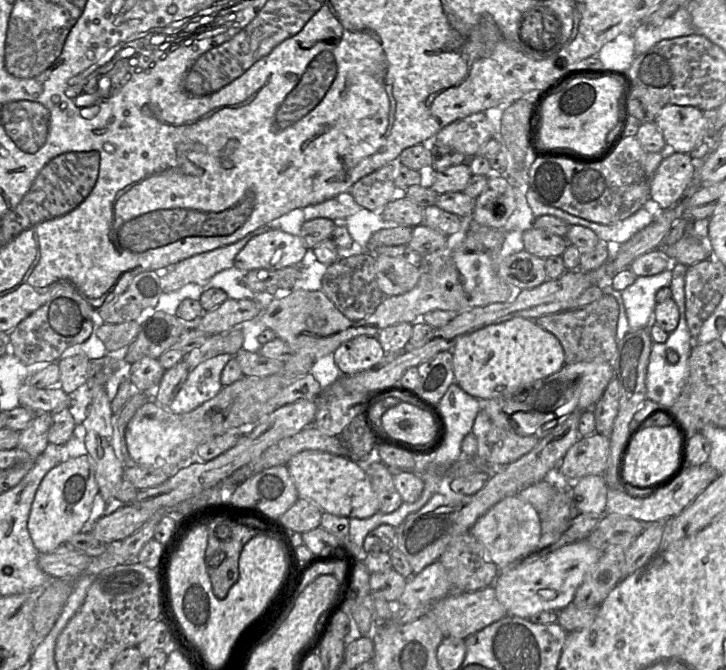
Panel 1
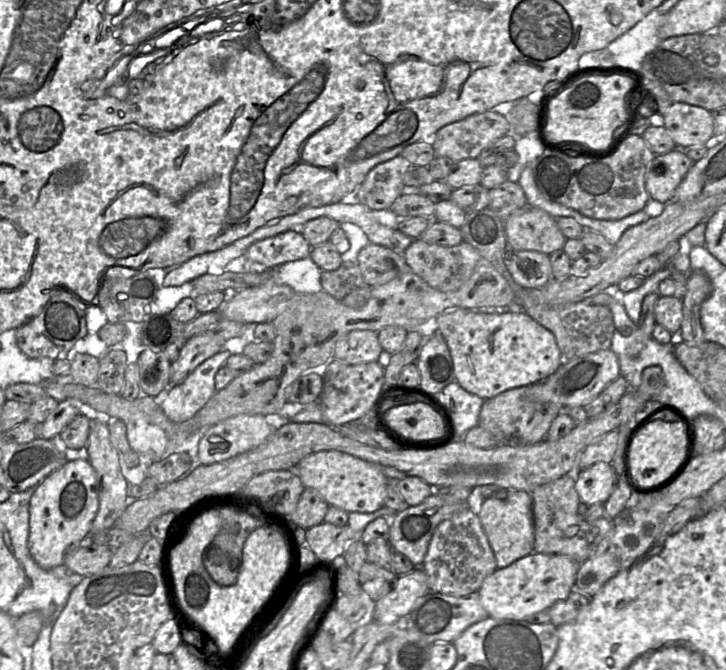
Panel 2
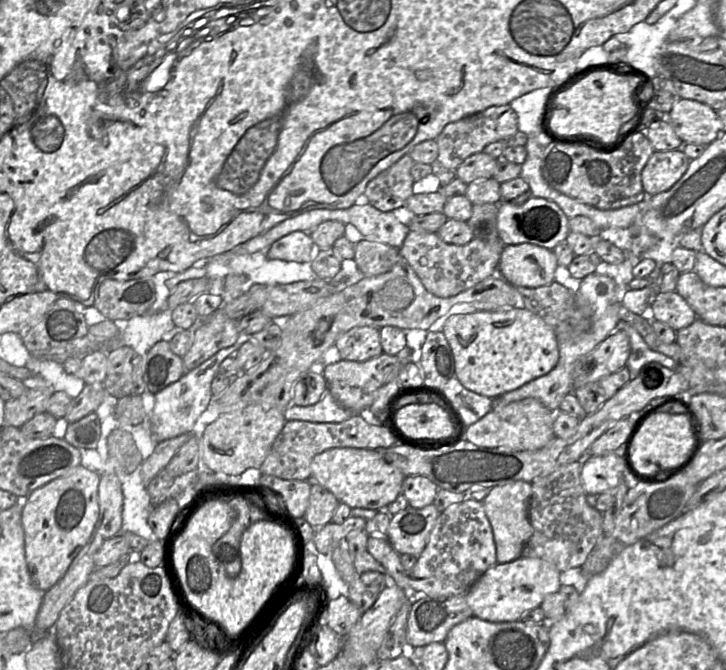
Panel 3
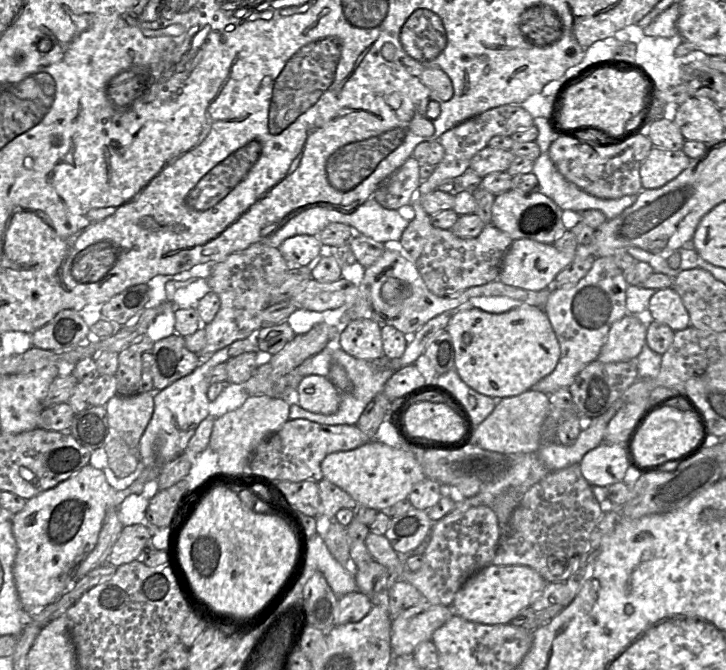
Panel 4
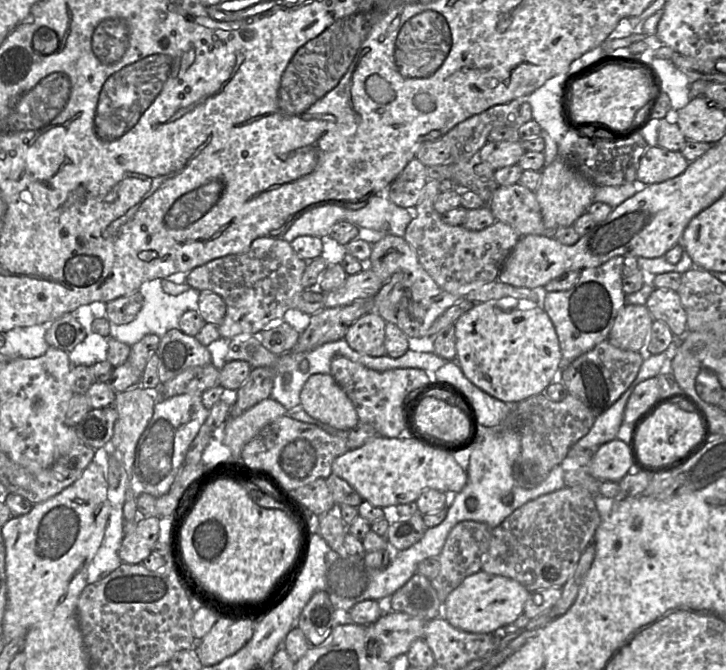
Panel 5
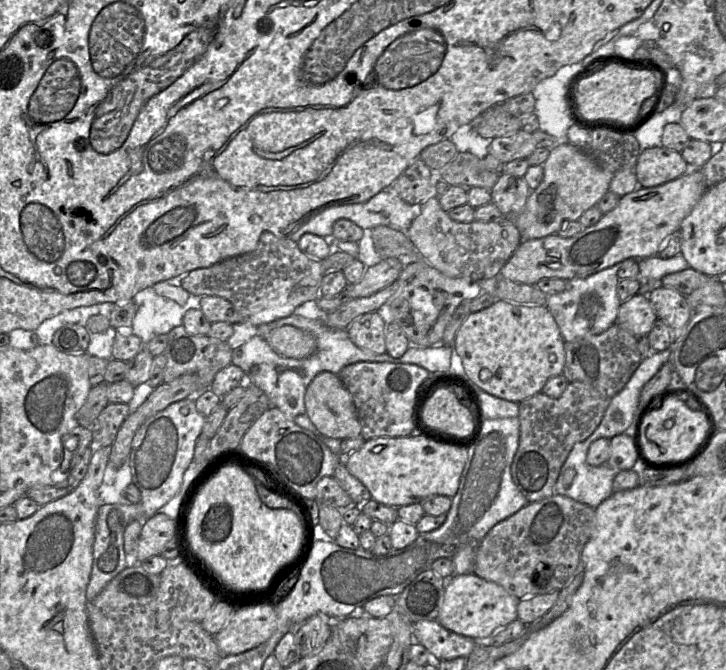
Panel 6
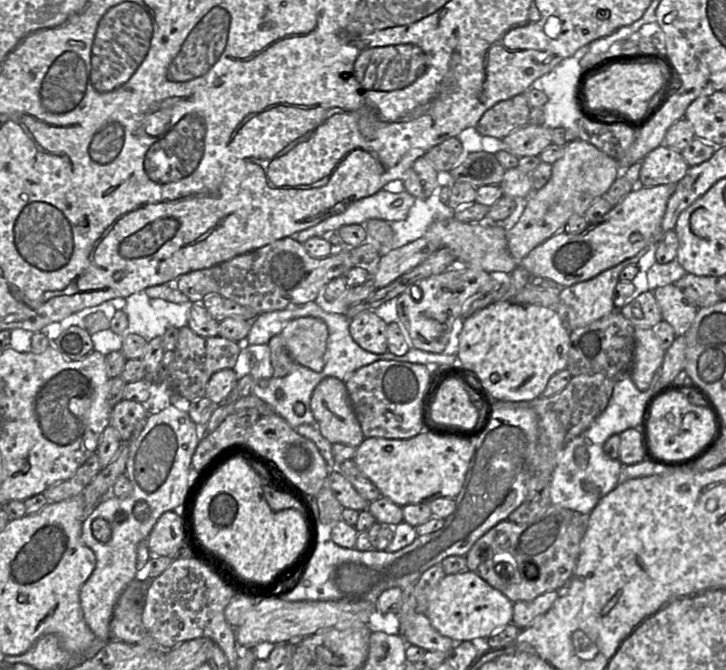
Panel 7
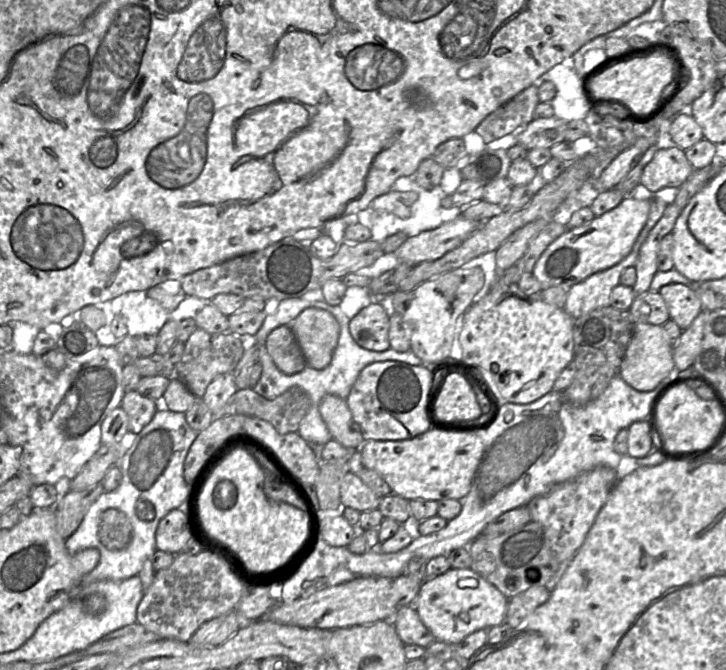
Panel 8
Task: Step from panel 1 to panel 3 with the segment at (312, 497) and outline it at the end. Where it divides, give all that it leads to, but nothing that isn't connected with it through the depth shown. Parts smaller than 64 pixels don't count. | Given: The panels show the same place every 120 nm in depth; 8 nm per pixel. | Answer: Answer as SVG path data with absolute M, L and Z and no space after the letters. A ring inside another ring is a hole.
M332 448L316 455L310 464L311 482L330 491L350 508L385 510L402 493L404 474L389 464L379 450Z

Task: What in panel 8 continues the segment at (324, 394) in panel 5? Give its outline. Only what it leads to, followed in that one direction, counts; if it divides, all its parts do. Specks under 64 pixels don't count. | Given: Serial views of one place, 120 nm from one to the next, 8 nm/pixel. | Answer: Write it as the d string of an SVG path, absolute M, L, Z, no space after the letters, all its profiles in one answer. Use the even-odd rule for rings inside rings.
M325 395L320 401L319 411L333 439L349 450L359 450L365 440L345 399Z

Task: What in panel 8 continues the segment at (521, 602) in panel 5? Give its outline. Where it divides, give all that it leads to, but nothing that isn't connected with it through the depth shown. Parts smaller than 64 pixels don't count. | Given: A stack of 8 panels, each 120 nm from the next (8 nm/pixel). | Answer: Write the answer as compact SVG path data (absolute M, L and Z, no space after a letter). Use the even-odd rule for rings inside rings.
M451 568L433 579L426 579L413 604L423 624L436 641L459 644L468 635L499 626L506 621L508 598L471 568Z

